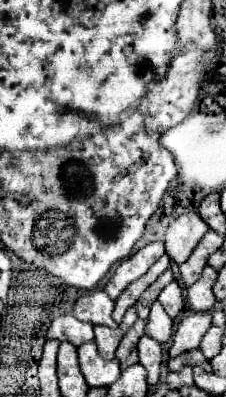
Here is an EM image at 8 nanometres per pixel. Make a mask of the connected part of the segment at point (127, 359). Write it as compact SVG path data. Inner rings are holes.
M138 319L138 321L130 327L130 331L122 337L122 341L120 341L118 349L116 349L116 359L120 361L120 369L122 369L122 371L128 369L130 365L138 363L138 349L136 349L136 343L138 343L138 339L144 335L146 323L148 323L148 321Z

